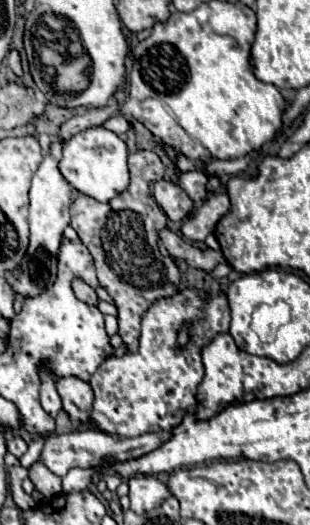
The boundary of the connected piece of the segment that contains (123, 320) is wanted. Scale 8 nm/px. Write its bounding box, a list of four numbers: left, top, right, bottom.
[70,150,180,352]

